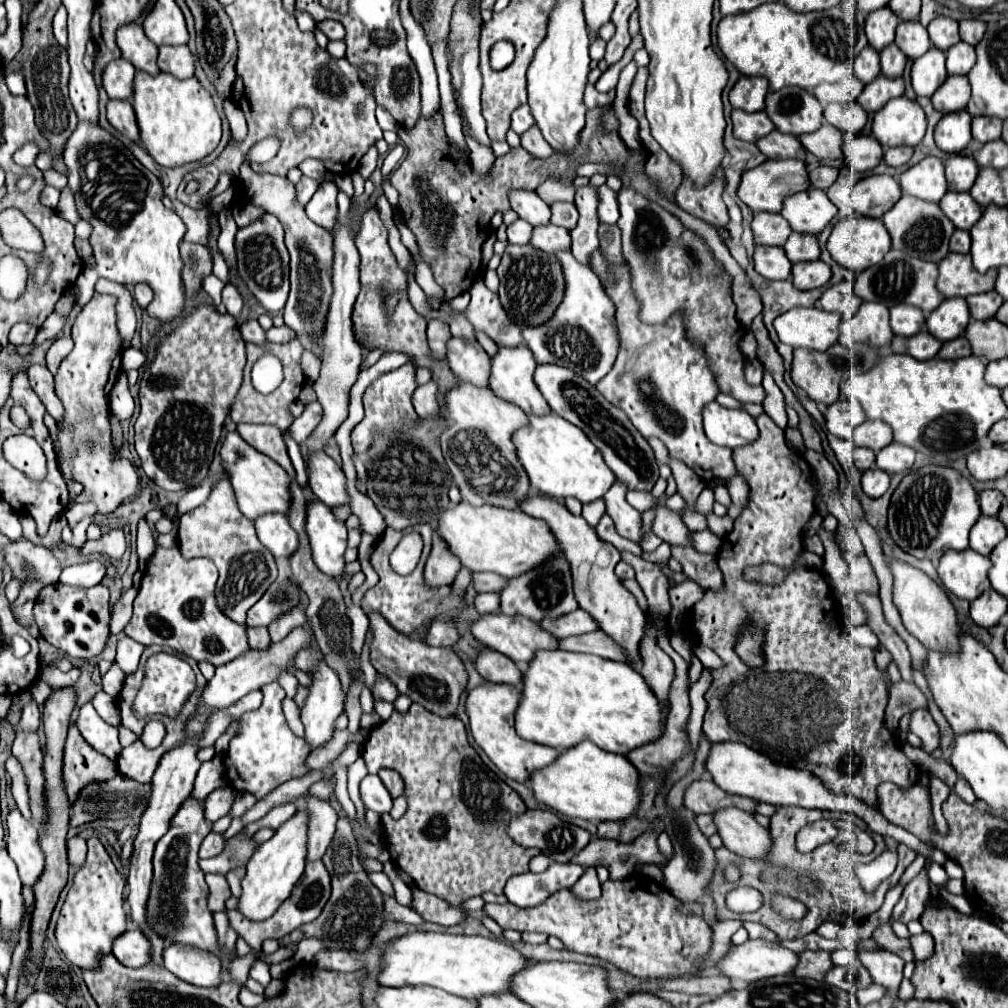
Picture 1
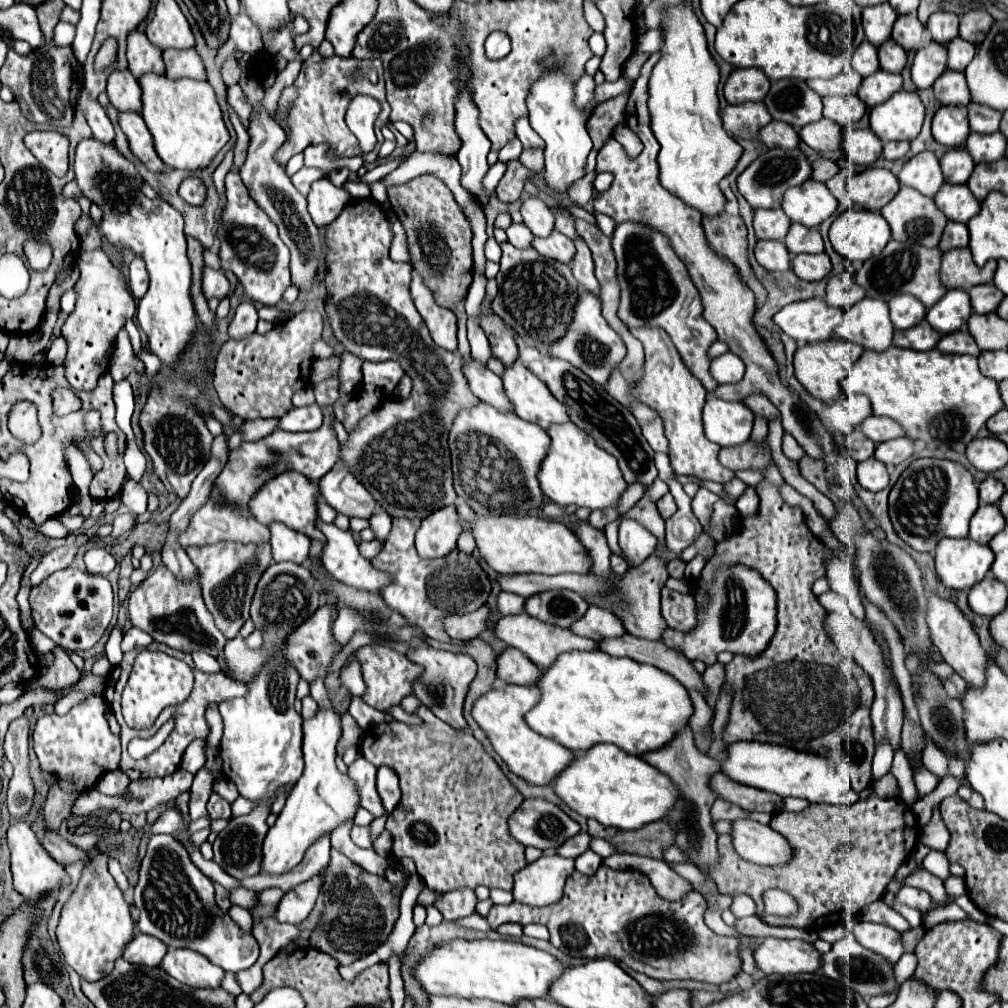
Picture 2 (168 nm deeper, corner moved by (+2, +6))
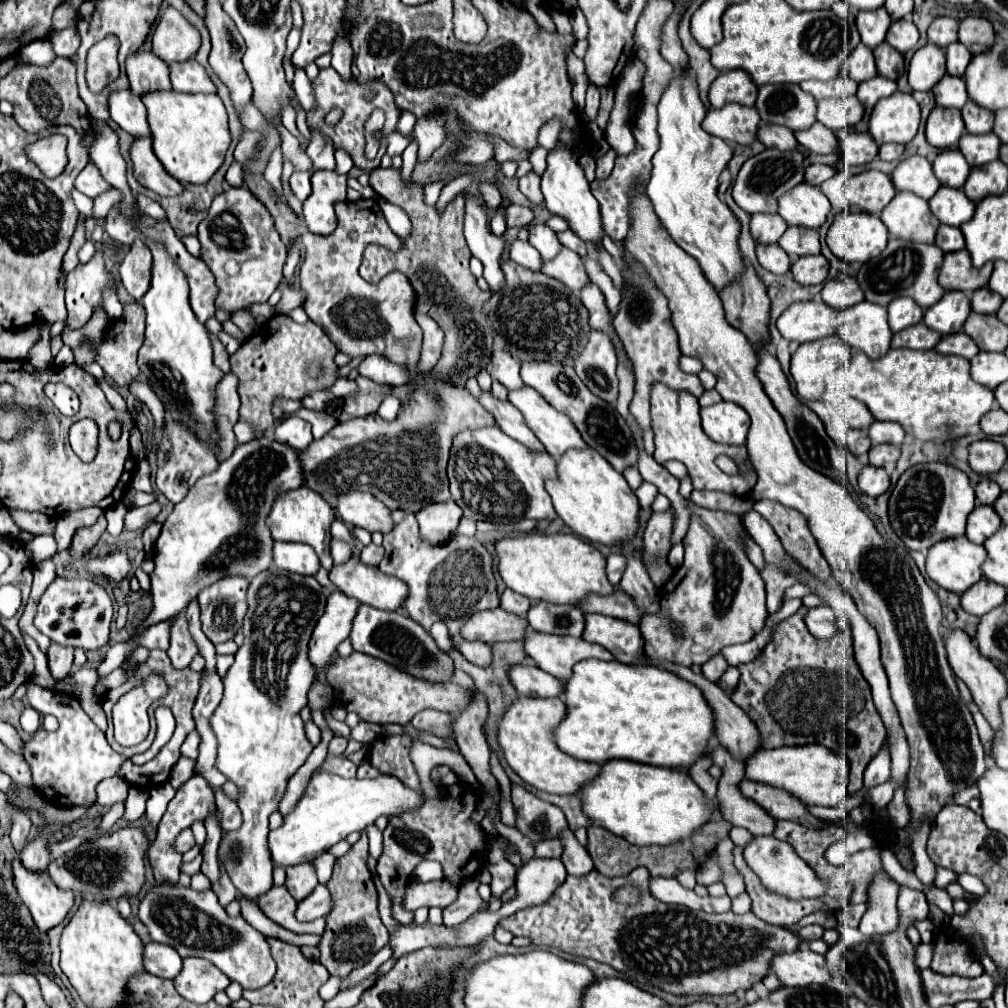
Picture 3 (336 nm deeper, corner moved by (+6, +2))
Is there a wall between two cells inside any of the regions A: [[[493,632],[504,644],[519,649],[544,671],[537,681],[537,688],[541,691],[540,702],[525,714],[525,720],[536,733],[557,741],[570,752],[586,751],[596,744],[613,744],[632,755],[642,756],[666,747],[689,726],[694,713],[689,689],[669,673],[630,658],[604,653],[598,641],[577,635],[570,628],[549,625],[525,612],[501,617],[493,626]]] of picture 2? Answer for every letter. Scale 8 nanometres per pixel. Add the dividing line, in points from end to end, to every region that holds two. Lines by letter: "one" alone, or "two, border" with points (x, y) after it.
A: two, border (598, 649), (575, 649), (562, 652), (544, 671)

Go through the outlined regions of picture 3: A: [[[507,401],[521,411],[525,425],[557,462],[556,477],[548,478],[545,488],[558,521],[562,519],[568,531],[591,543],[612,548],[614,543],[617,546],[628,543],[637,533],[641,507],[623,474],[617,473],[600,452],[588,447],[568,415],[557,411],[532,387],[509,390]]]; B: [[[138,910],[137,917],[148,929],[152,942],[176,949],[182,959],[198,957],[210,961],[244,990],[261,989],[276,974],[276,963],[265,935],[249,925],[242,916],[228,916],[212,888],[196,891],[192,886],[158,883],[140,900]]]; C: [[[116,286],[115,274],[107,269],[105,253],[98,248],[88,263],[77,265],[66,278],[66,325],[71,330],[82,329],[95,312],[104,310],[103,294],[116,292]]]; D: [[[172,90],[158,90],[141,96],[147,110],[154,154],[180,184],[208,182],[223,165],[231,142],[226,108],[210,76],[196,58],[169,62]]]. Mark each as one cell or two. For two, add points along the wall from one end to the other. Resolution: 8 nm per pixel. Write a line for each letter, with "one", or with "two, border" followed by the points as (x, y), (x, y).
A: two, border (586, 447), (569, 448), (557, 462)
B: one
C: one
D: two, border (172, 90), (193, 93), (216, 93)

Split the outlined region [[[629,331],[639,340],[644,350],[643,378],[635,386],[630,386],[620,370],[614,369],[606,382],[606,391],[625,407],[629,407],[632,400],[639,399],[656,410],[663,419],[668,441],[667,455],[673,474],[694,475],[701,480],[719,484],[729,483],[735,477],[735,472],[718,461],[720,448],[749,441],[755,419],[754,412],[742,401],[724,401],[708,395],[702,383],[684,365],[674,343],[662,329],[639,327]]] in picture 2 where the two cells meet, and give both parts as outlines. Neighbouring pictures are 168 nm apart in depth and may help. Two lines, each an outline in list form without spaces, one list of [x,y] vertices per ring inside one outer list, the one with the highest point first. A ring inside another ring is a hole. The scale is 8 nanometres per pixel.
[[[639,327],[629,329],[629,331],[635,339],[639,340],[644,350],[643,378],[635,386],[630,386],[620,374],[620,370],[614,369],[606,382],[606,391],[625,407],[629,407],[632,400],[639,399],[656,410],[659,417],[663,419],[668,441],[667,455],[673,474],[694,475],[701,480],[719,484],[729,483],[735,477],[735,472],[720,464],[718,457],[721,447],[709,441],[703,431],[703,407],[708,398],[706,389],[684,365],[674,343],[662,329]]]
[[[708,395],[703,407],[705,437],[721,448],[749,441],[754,419],[754,412],[742,401],[724,401]]]

